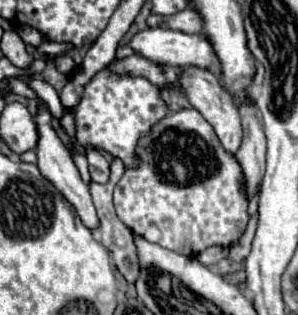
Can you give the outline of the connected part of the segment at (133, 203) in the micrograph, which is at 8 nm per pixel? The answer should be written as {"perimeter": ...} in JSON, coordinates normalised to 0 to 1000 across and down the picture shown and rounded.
{"perimeter":[[[604,349],[564,362],[483,444],[470,444],[470,533],[430,533],[383,603],[396,692],[456,743],[617,813],[664,813],[698,781],[779,781],[805,762],[832,711],[832,635],[819,622],[812,533],[785,495],[765,495],[698,387],[658,356]]]}

